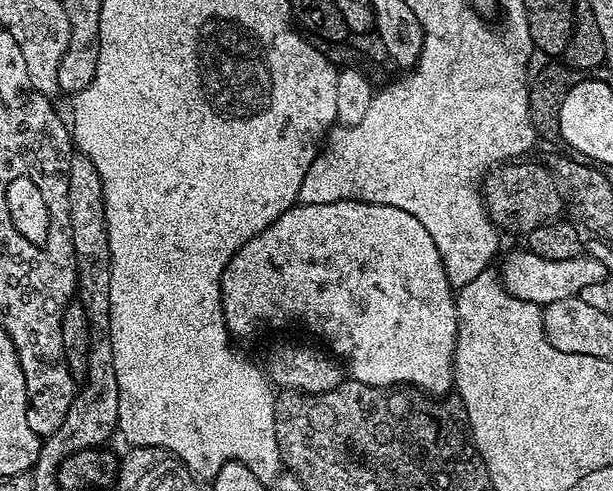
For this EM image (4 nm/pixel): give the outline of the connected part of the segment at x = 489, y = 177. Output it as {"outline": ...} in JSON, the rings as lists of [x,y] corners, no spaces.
{"outline":[[[509,161],[496,169],[488,170],[482,184],[481,194],[487,216],[500,232],[526,237],[530,231],[546,223],[554,223],[564,214],[565,204],[555,176],[542,162]]]}

